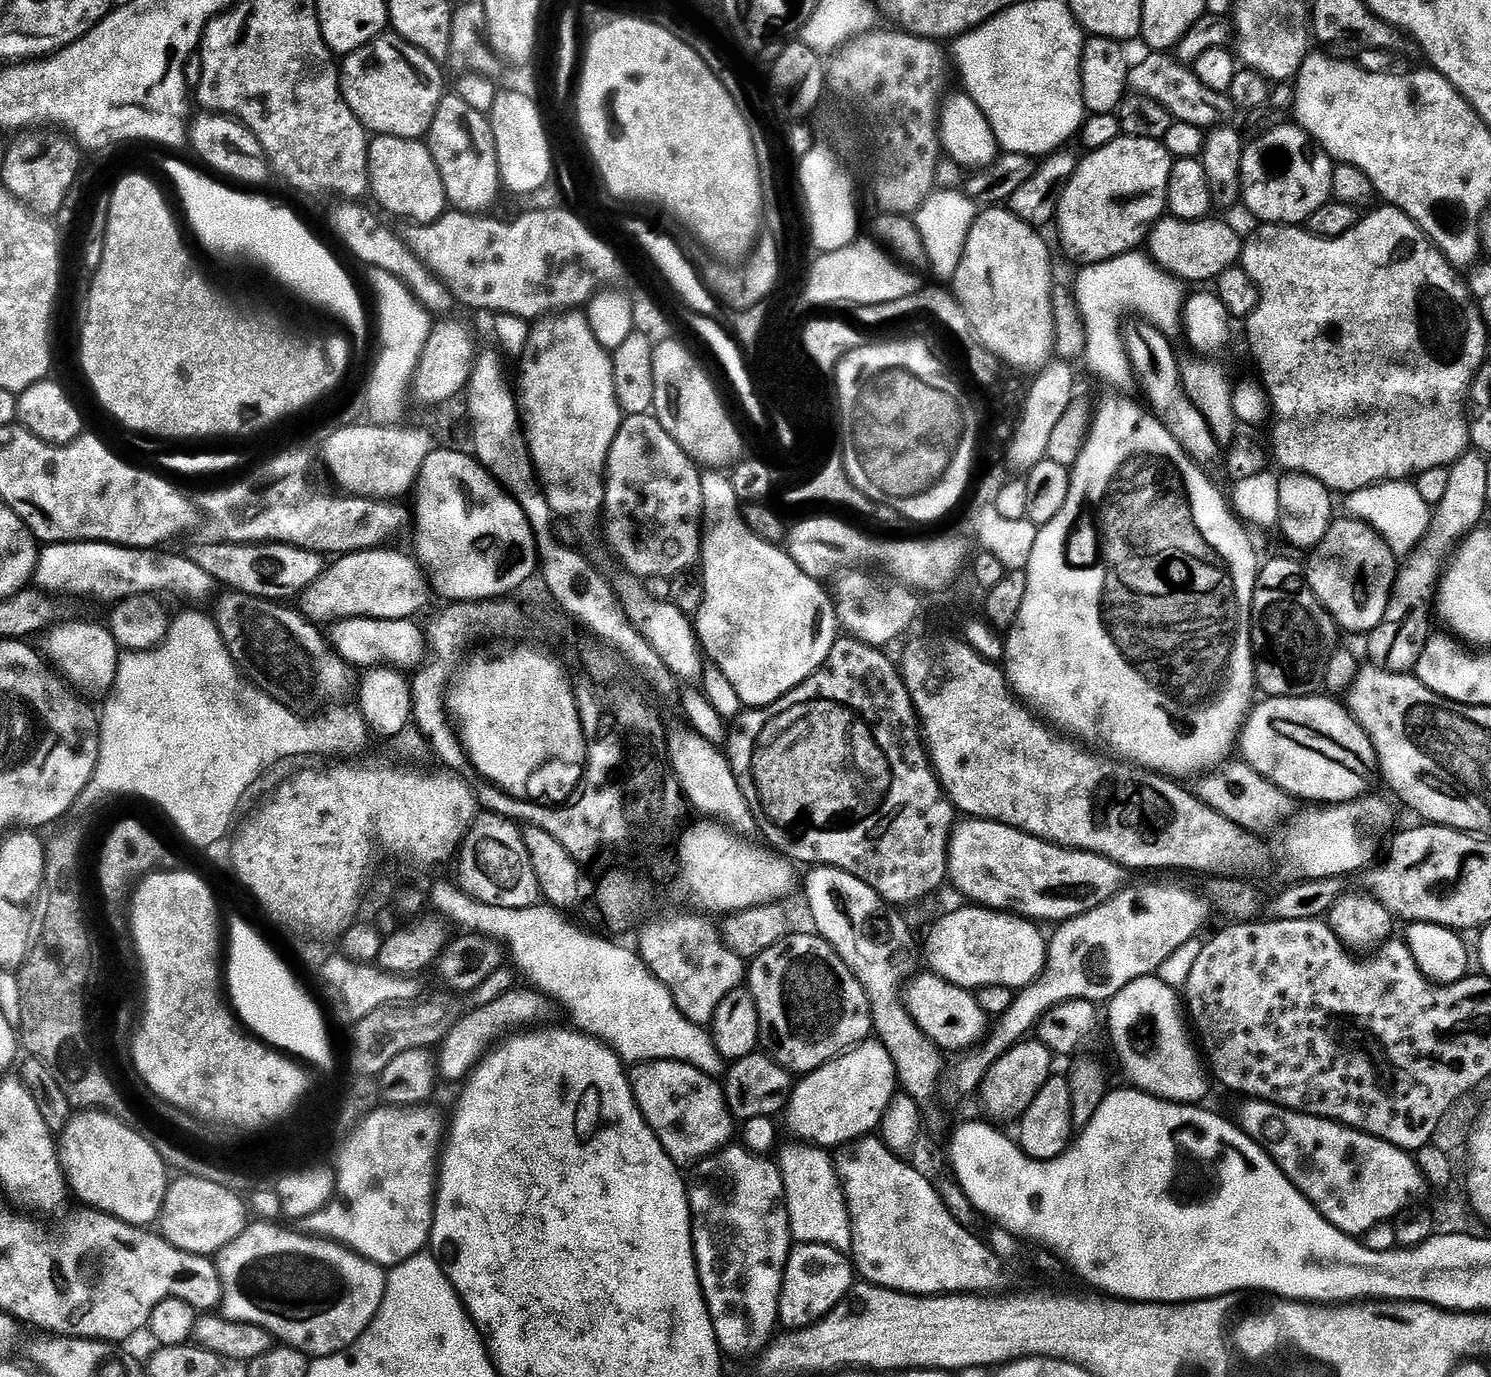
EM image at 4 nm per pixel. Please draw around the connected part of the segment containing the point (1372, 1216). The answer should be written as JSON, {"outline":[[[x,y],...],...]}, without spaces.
{"outline":[[[1249,1099],[1238,1119],[1239,1127],[1271,1156],[1272,1161],[1286,1174],[1290,1183],[1317,1208],[1338,1230],[1353,1238],[1363,1237],[1374,1226],[1392,1222],[1401,1215],[1408,1204],[1412,1192],[1425,1187],[1426,1181],[1420,1174],[1415,1159],[1404,1149],[1385,1140],[1371,1136],[1369,1132],[1359,1132],[1357,1128],[1347,1128],[1336,1120],[1323,1120],[1310,1114],[1295,1112],[1266,1100]]]}

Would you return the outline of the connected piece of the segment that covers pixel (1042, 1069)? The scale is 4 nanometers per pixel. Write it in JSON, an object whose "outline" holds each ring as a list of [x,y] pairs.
{"outline":[[[1036,1038],[1018,1043],[1016,1047],[998,1058],[998,1062],[990,1066],[986,1078],[978,1089],[978,1097],[980,1096],[981,1102],[984,1103],[985,1110],[993,1116],[991,1119],[996,1122],[1019,1121],[1030,1106],[1030,1102],[1034,1102],[1038,1090],[1042,1090],[1042,1086],[1046,1086],[1046,1082],[1054,1074],[1052,1060],[1054,1061],[1054,1054]]]}

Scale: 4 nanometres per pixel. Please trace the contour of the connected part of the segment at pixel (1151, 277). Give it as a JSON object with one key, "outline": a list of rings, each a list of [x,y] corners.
{"outline":[[[1140,250],[1104,260],[1100,264],[1089,264],[1079,270],[1081,272],[1076,276],[1074,295],[1088,339],[1083,359],[1088,360],[1088,368],[1094,375],[1101,376],[1116,388],[1124,388],[1128,383],[1133,383],[1134,373],[1128,360],[1128,351],[1124,348],[1120,319],[1127,312],[1133,312],[1136,318],[1152,324],[1159,332],[1179,333],[1186,299],[1185,285],[1171,273],[1165,272],[1151,255]]]}

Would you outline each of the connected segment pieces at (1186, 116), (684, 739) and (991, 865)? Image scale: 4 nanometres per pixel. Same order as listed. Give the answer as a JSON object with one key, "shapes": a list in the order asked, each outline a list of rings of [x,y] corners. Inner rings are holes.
{"shapes":[[[[1149,51],[1145,60],[1131,65],[1128,83],[1131,91],[1138,96],[1154,98],[1172,115],[1173,121],[1189,124],[1201,130],[1219,128],[1231,112],[1234,105],[1225,93],[1215,92],[1198,79],[1195,71],[1187,64],[1181,64],[1168,52]]],[[[693,730],[674,734],[672,732],[667,737],[666,756],[677,782],[680,783],[684,799],[693,809],[696,807],[698,811],[706,812],[707,817],[746,834],[756,828],[756,817],[752,807],[746,802],[734,778],[734,770],[730,766],[727,755],[719,747],[711,744]]],[[[966,818],[959,821],[953,827],[948,843],[949,881],[970,898],[971,903],[991,908],[992,911],[1012,911],[1015,915],[1036,922],[1063,922],[1086,914],[1129,887],[1128,876],[1129,869],[1115,864],[1105,856],[1093,852],[1077,852],[1074,848],[1062,848],[1058,844],[1052,844],[1002,823],[994,823],[992,820]]]]}

